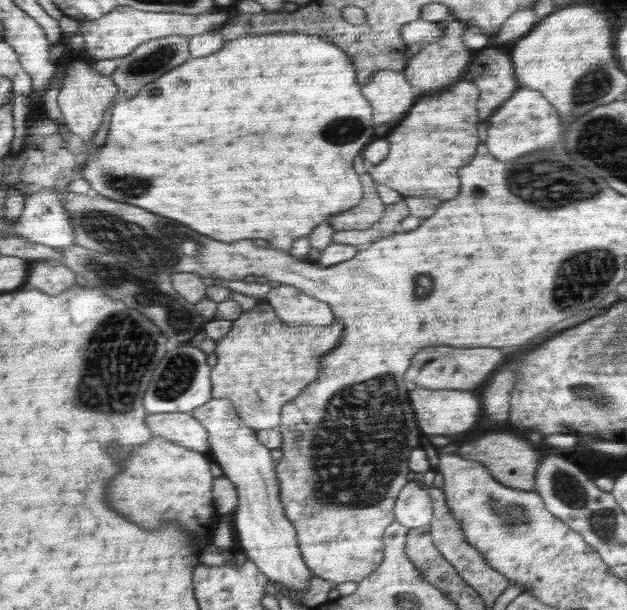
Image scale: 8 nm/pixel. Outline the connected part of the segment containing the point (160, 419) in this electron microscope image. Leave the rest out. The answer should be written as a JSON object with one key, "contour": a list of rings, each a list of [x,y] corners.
{"contour":[[[191,413],[150,414],[144,421],[155,437],[178,443],[192,451],[210,454],[208,431]]]}

